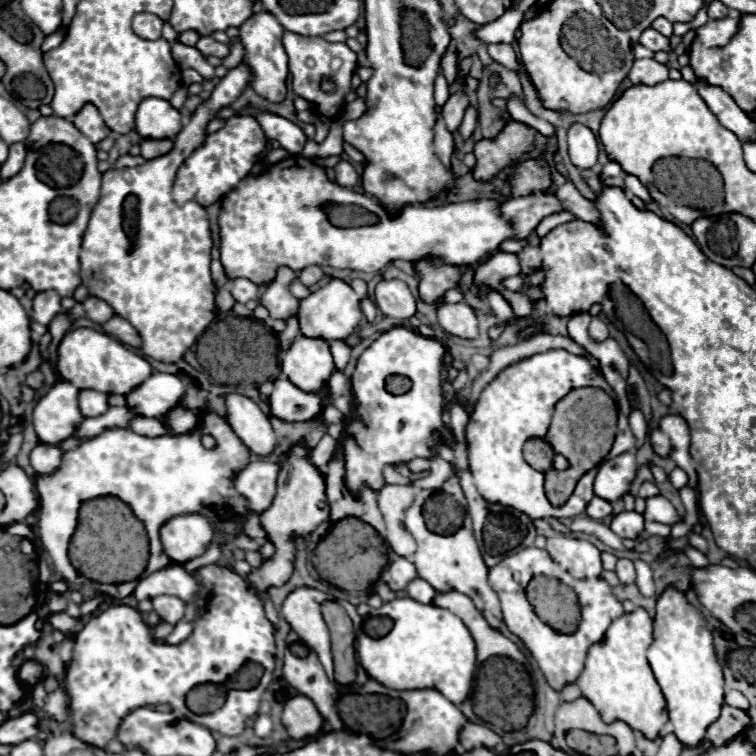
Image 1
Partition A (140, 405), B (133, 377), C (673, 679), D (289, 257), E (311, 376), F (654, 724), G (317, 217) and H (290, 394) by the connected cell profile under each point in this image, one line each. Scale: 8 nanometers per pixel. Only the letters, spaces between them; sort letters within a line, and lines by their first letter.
A
B
C
D G
E
F
H

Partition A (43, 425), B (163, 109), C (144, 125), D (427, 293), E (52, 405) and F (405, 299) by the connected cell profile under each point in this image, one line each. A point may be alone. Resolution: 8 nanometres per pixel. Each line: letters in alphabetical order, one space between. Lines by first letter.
A E
B C
D
F

